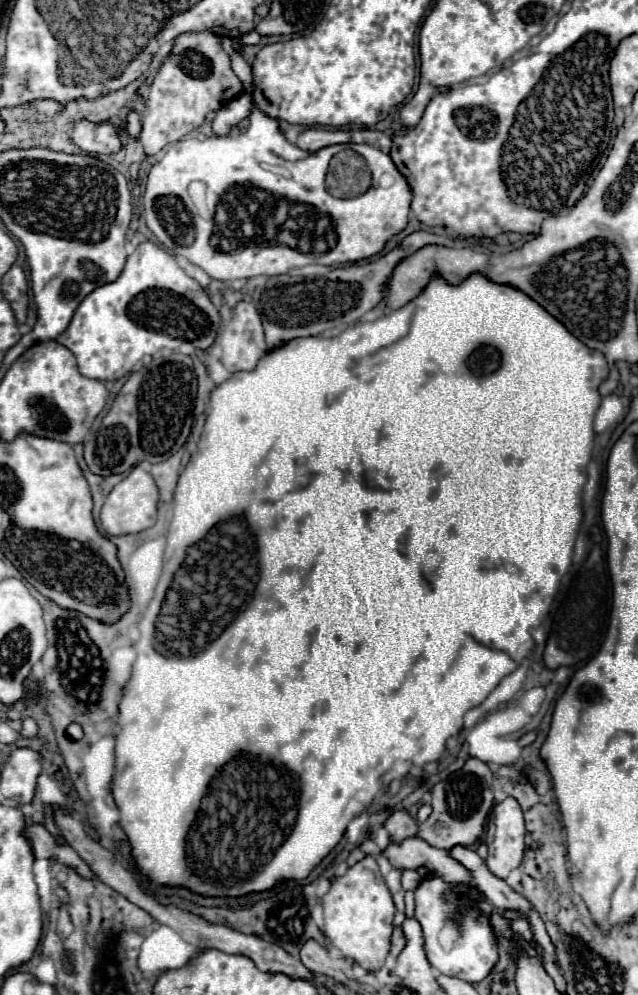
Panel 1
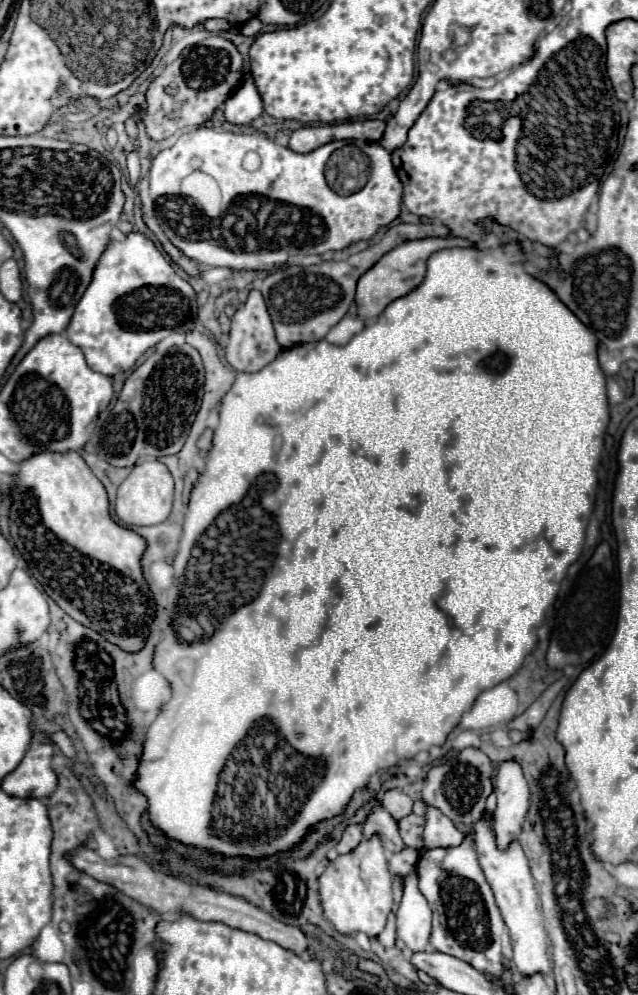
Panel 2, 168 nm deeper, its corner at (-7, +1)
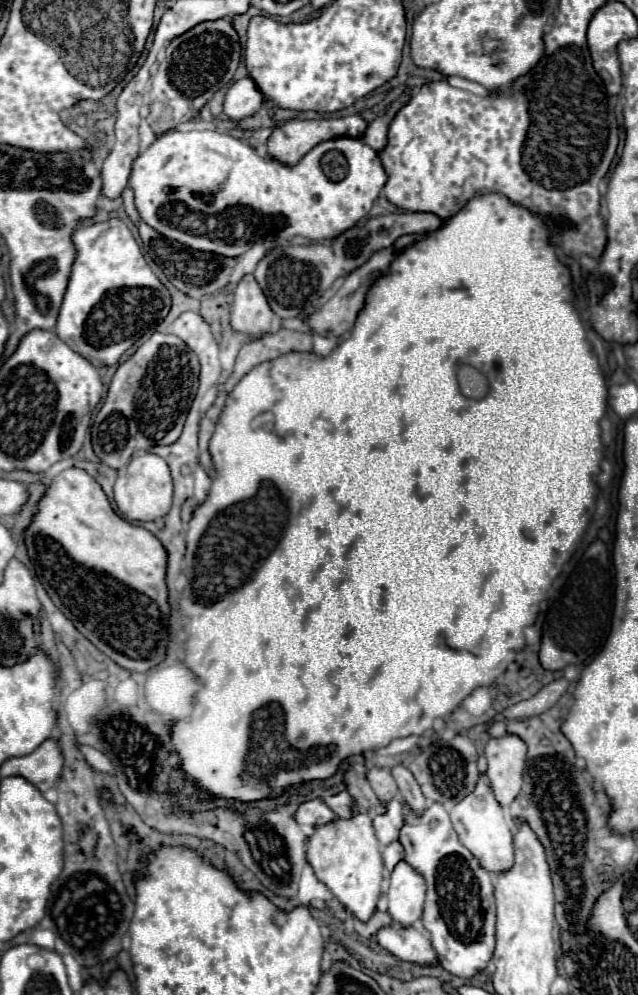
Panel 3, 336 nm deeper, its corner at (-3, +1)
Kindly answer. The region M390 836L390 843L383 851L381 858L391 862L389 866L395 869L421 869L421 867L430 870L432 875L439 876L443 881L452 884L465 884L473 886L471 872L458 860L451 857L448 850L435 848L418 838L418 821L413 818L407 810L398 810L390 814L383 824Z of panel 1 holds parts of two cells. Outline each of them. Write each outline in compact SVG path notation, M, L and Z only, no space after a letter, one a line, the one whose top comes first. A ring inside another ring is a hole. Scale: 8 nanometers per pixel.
M407 810L390 814L383 824L390 836L390 843L401 844L406 838L418 837L418 821Z
M418 837L406 838L401 844L389 843L381 858L387 858L391 862L389 866L395 869L424 867L449 885L473 886L471 872L461 862L451 857L448 850L430 846Z

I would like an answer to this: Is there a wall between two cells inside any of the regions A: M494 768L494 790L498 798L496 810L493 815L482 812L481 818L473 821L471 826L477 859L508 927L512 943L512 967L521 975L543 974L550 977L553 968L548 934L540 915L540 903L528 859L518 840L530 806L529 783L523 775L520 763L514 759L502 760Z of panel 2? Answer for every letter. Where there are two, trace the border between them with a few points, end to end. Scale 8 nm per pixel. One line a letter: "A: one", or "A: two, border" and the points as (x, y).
A: two, border (493, 813), (492, 827), (496, 843), (501, 848), (504, 848), (514, 838), (517, 839)

